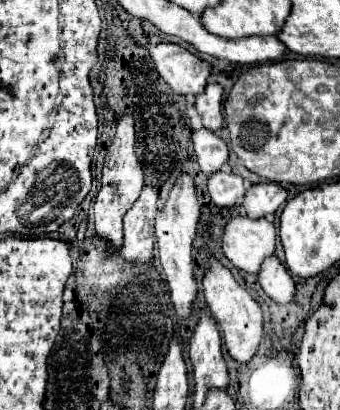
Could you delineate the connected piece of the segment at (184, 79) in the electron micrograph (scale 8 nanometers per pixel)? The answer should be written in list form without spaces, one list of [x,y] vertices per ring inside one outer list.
[[[159,43],[149,49],[157,73],[179,95],[201,95],[211,75],[211,65],[177,43]]]

